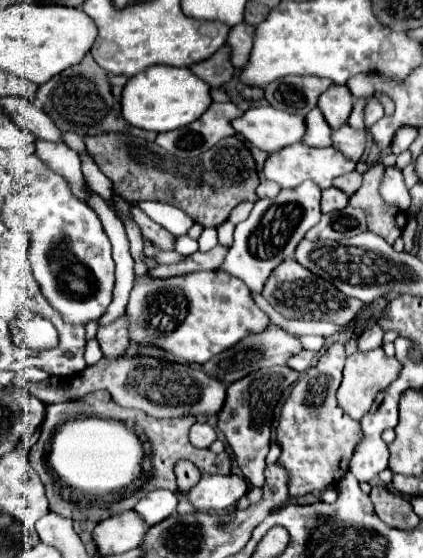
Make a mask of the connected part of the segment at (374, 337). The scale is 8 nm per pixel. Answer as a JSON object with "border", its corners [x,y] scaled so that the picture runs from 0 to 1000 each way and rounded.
{"border":[[[879,579],[879,586],[865,590],[846,604],[846,625],[851,629],[875,629],[875,625],[903,622],[903,604],[908,604],[908,590],[894,579]]]}

